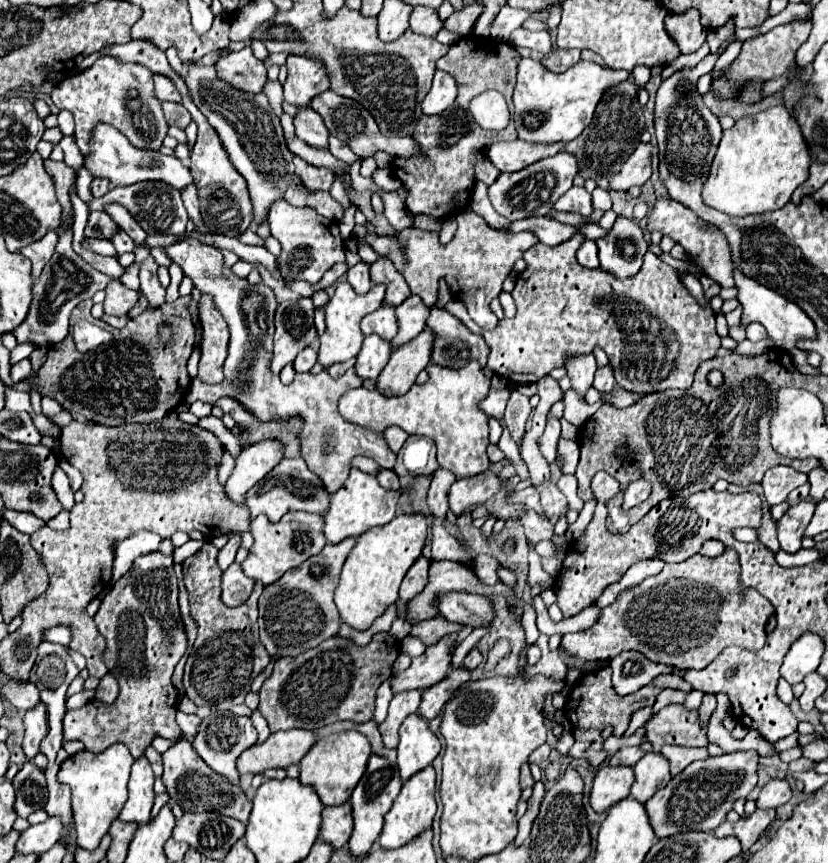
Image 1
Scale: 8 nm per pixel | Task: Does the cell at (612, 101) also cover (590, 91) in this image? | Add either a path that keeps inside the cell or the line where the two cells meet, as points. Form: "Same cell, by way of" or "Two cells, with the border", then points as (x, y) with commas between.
Two cells, with the border (566, 143), (580, 136), (581, 132), (591, 124), (594, 111), (598, 108), (604, 93), (615, 89), (616, 85), (621, 85), (623, 82), (631, 80)

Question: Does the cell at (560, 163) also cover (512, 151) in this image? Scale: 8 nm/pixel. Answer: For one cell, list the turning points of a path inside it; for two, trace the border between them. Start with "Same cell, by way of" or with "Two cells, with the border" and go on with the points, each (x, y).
Two cells, with the border (502, 173), (518, 172), (523, 170), (523, 168), (530, 167), (531, 164), (543, 158), (554, 156), (564, 149)

